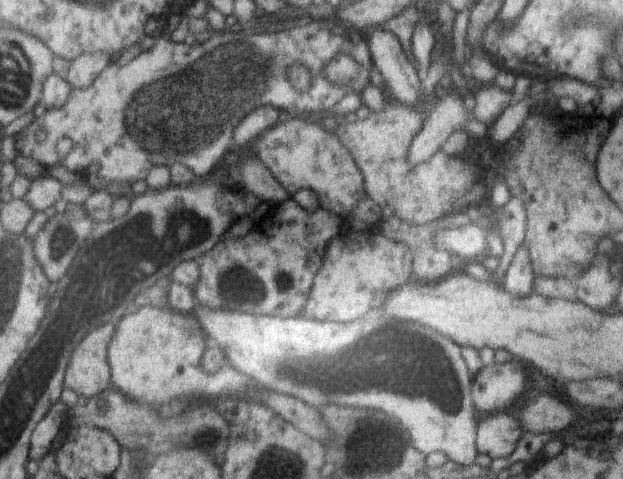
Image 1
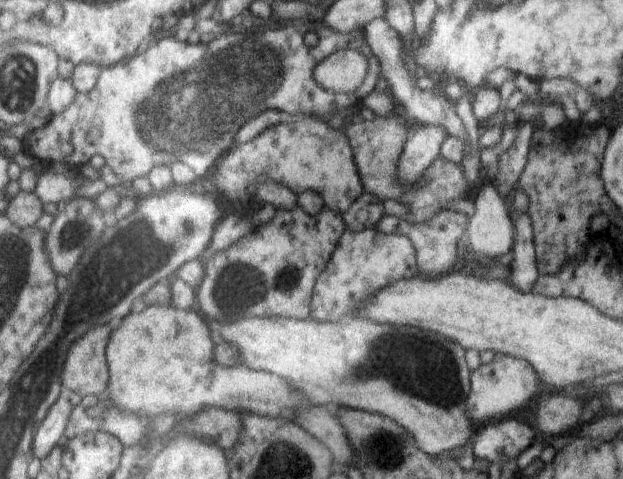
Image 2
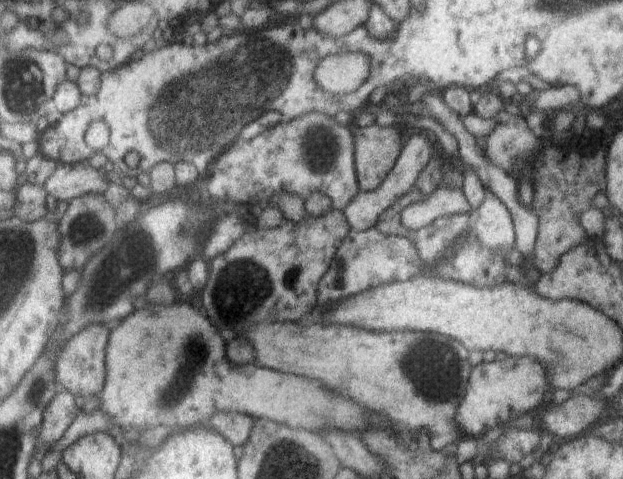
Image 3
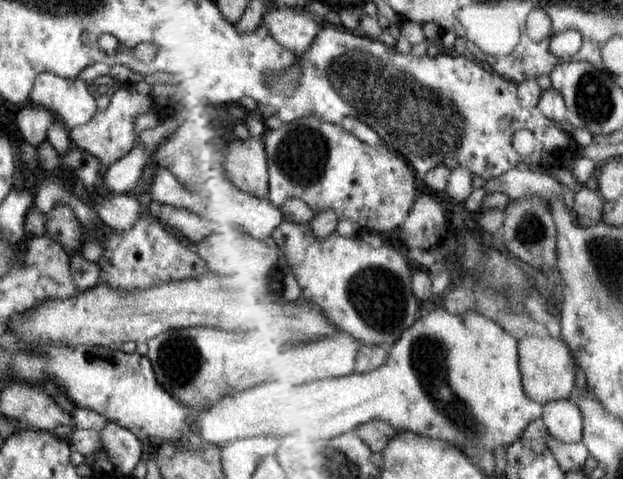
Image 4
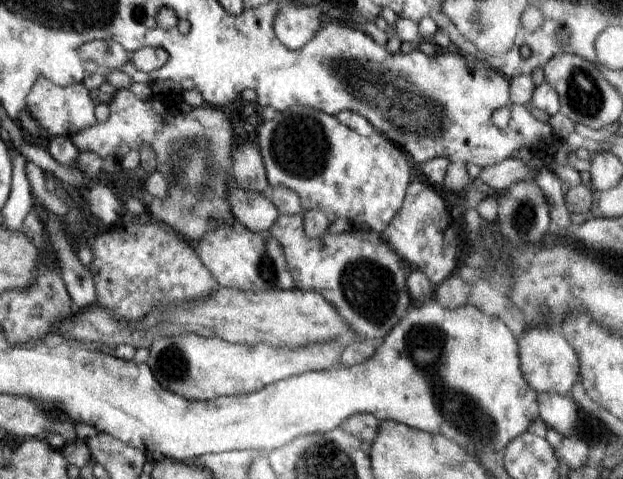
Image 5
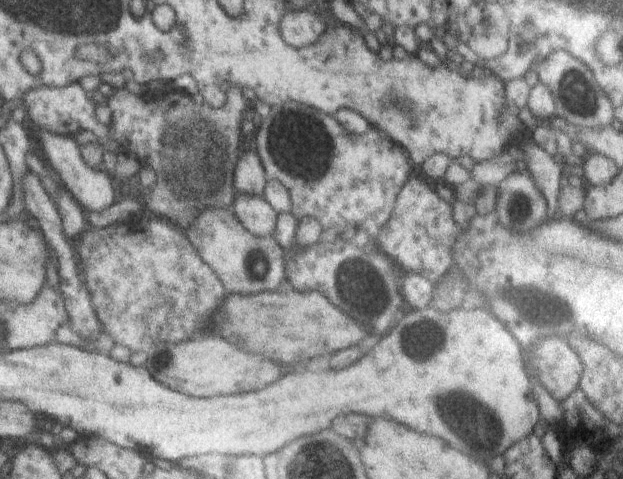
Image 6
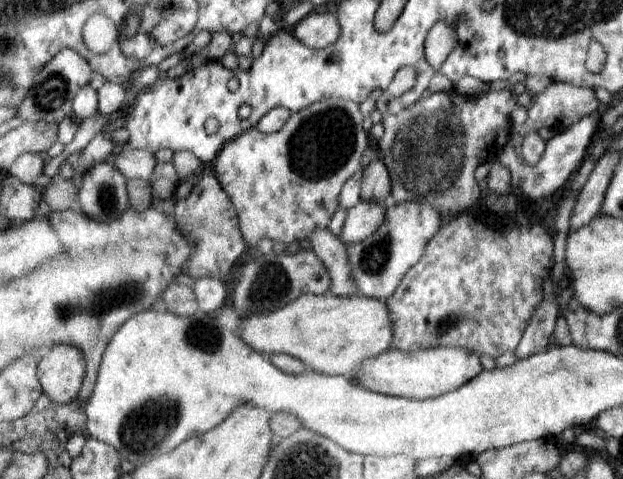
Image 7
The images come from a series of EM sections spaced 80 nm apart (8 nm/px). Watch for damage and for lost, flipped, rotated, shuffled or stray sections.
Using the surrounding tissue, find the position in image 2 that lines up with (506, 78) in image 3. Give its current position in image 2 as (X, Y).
(506, 78)

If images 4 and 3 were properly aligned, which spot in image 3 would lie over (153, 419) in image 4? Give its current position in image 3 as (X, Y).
(467, 426)

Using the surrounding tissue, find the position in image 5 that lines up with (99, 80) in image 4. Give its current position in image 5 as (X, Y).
(101, 87)

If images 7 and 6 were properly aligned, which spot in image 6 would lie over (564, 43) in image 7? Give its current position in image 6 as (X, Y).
(58, 43)

